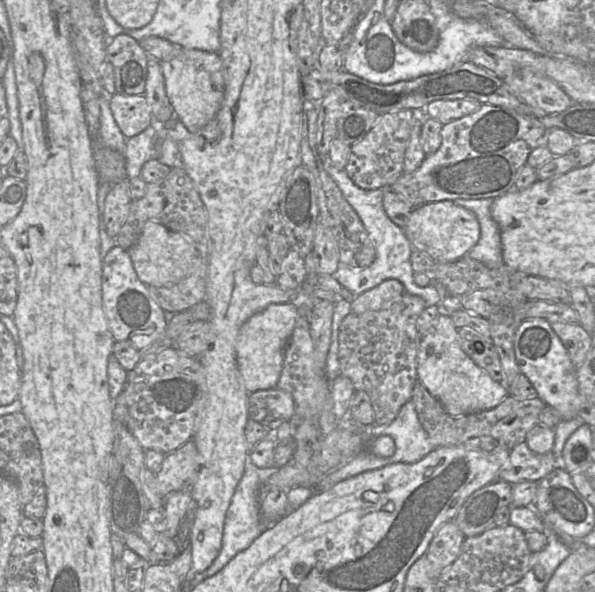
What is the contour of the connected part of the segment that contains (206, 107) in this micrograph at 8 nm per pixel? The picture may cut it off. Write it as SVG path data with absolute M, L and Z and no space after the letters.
M178 48L178 53L174 57L167 61L161 61L161 69L168 103L173 109L176 118L189 133L197 132L213 119L223 102L225 82L220 55L218 52Z

